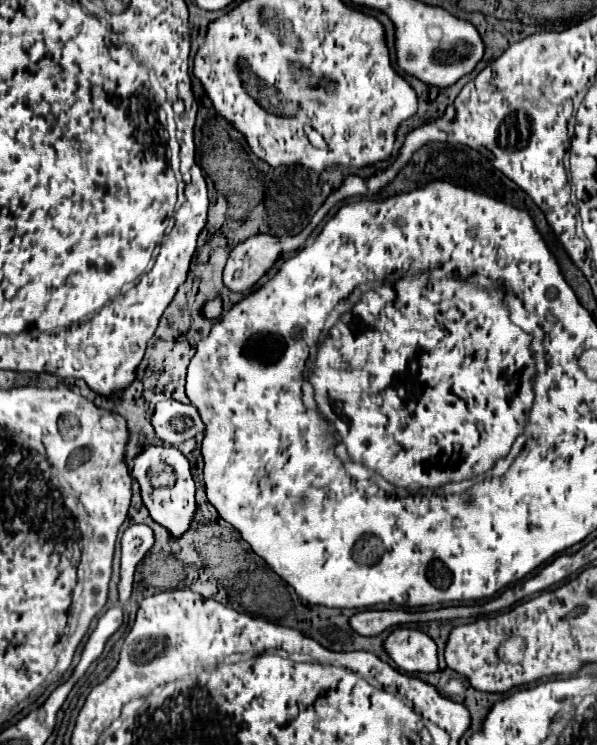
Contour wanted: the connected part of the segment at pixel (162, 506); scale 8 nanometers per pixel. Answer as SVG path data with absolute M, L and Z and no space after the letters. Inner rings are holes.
M144 442L140 454L134 458L132 476L140 484L142 502L148 508L152 520L164 526L172 536L176 538L182 536L190 528L196 512L196 500L194 500L196 486L192 480L188 458L176 448L162 448L162 446Z

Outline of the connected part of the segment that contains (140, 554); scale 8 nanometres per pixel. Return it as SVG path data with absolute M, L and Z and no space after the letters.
M132 524L122 534L122 558L120 558L120 582L118 582L118 598L120 602L130 598L132 578L136 564L144 558L144 554L154 544L154 532L146 524Z

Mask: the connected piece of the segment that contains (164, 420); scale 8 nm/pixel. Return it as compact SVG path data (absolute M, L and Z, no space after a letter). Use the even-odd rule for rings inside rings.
M176 400L158 402L156 412L152 416L152 424L158 438L172 446L188 438L194 438L206 428L200 420L198 410L192 404L182 404Z

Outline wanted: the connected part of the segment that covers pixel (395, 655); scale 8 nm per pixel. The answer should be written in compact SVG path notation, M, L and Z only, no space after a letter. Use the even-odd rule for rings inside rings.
M396 628L384 640L386 654L404 672L436 672L436 644L434 640L416 628Z

